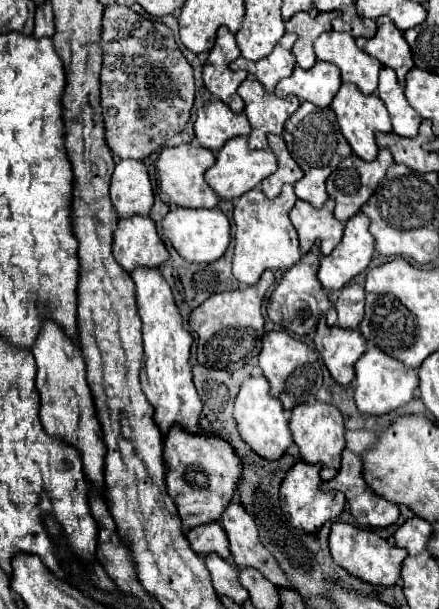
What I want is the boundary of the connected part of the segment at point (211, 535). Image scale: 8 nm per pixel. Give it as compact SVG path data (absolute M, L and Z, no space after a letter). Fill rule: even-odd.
M216 522L212 524L202 524L202 526L196 526L192 528L188 534L186 534L192 550L200 556L206 556L206 554L218 554L220 558L230 558L230 550L228 550L228 538L224 534L224 528Z

